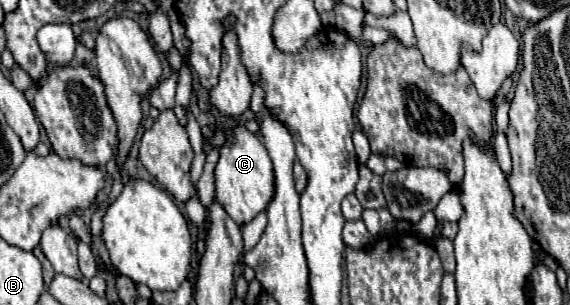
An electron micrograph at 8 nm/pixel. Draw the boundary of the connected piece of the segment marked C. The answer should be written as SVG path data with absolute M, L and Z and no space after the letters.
M244 125L232 127L232 133L226 135L224 145L218 149L220 159L214 167L214 185L216 201L234 219L238 225L250 223L260 211L264 211L274 195L274 171L268 151L258 139L256 133L248 131Z

